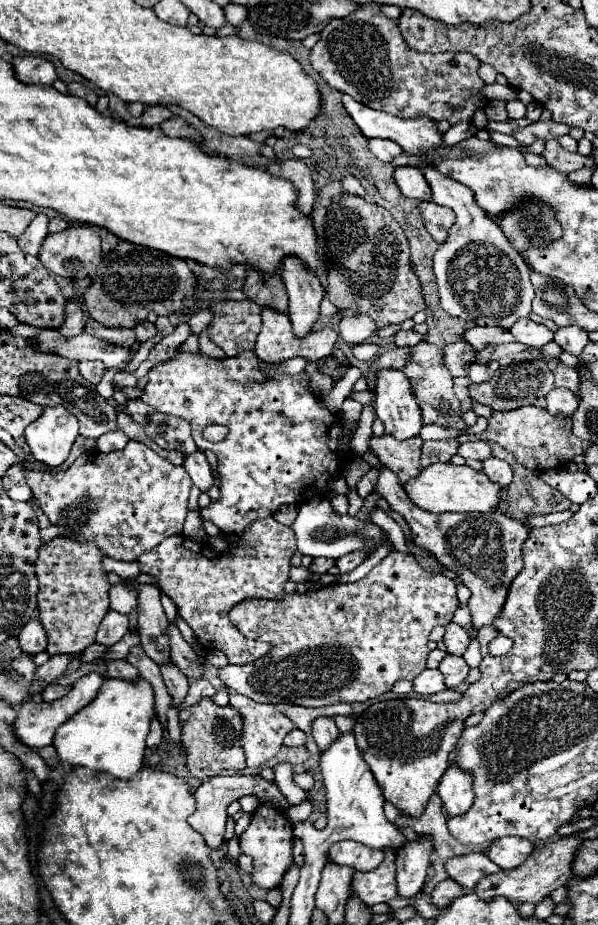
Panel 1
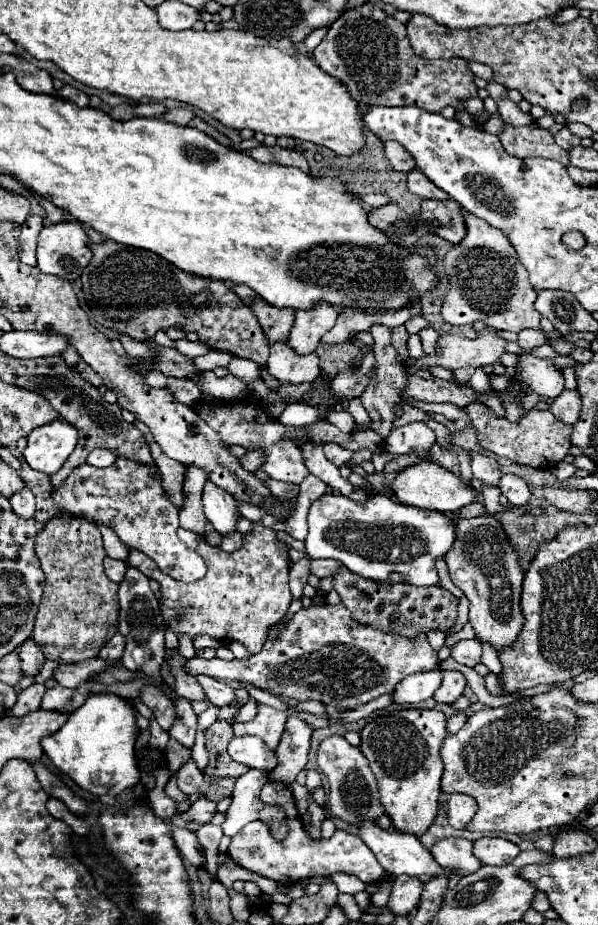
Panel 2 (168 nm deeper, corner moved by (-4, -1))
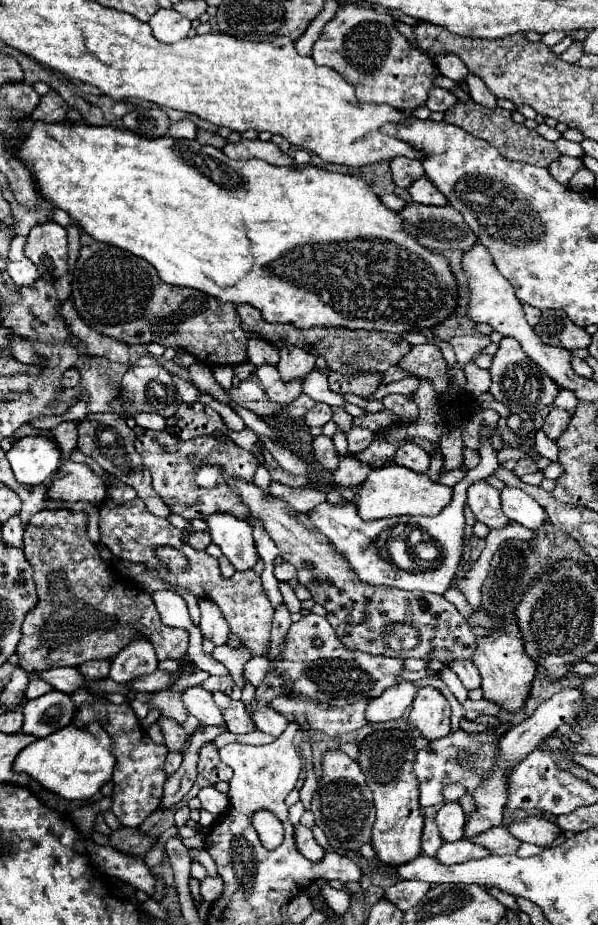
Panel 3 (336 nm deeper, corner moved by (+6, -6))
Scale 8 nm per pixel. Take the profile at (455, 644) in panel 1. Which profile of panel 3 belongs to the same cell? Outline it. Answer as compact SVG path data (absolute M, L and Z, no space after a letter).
M457 659L457 663L451 663L451 665L447 663L447 667L457 673L457 677L461 679L461 683L463 683L467 689L477 689L477 687L481 685L481 675L479 675L477 667L475 667L471 661L467 661L467 659Z

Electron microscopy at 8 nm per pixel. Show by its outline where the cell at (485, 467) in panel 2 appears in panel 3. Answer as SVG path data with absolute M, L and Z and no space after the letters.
M483 479L475 481L467 489L467 503L469 503L473 515L491 529L497 529L497 527L503 527L509 523L509 519L501 511L499 491Z

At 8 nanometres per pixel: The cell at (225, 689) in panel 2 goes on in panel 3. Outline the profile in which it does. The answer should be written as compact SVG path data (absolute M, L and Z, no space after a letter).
M213 691L213 701L221 709L221 715L231 733L247 733L247 731L255 729L255 723L247 717L245 705L241 701L233 701L223 691Z

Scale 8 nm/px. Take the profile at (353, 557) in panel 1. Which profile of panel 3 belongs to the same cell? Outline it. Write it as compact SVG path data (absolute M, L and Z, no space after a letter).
M281 563L275 567L275 577L279 581L291 581L297 577L297 569L291 563Z

